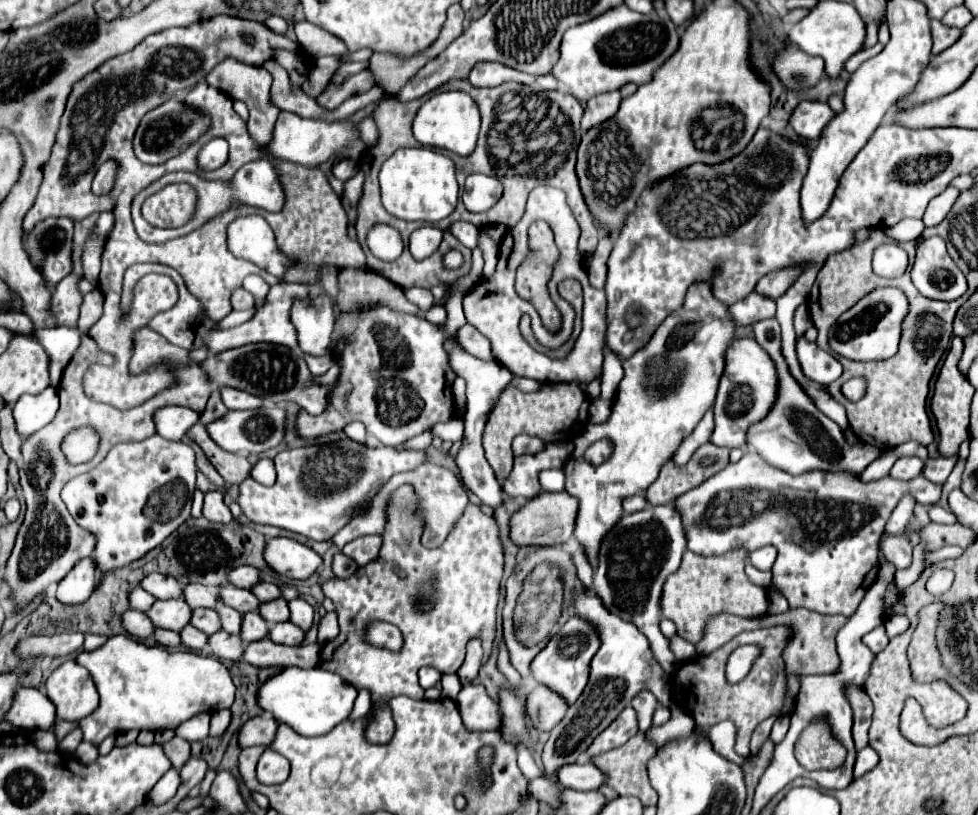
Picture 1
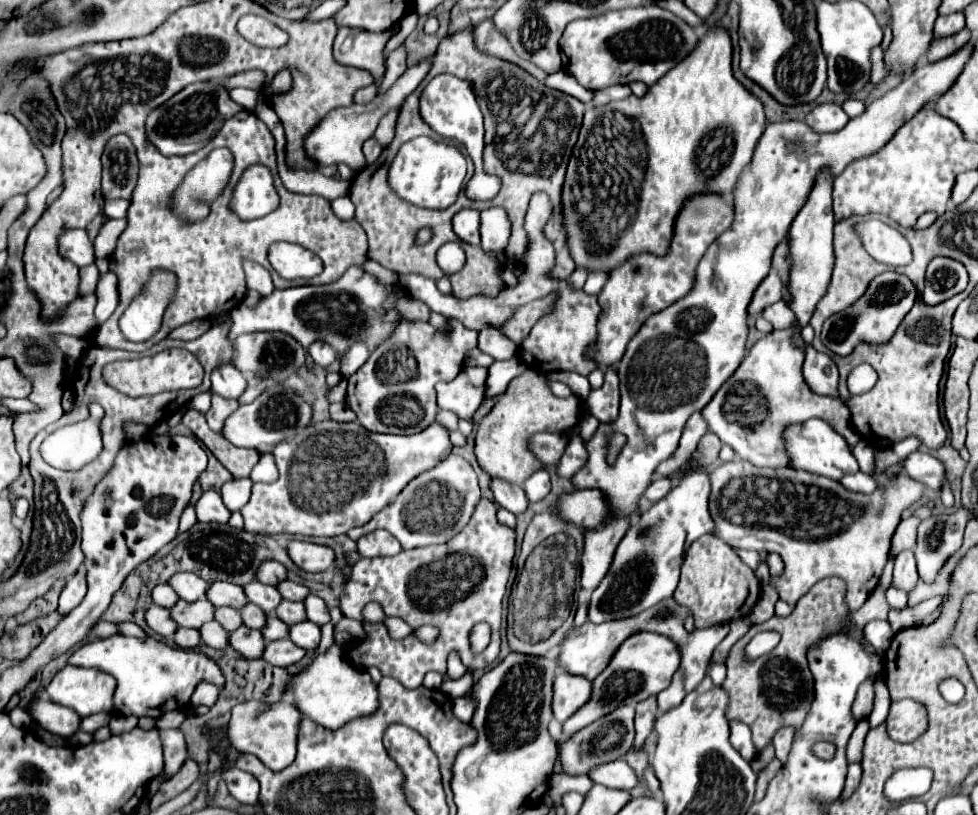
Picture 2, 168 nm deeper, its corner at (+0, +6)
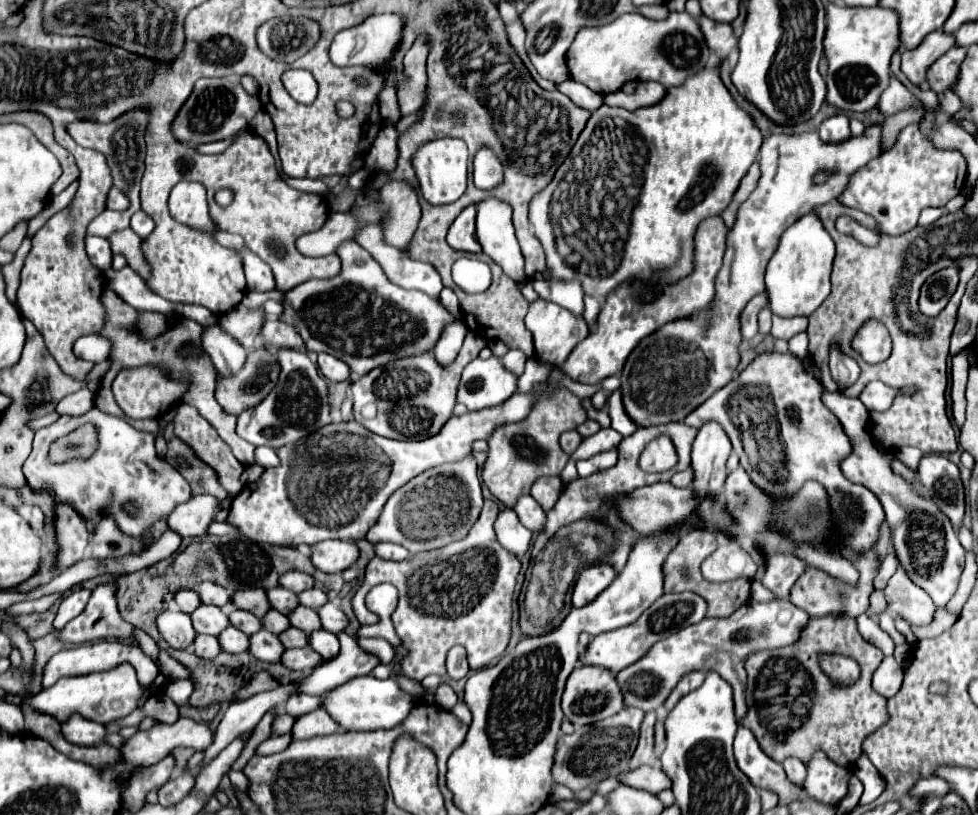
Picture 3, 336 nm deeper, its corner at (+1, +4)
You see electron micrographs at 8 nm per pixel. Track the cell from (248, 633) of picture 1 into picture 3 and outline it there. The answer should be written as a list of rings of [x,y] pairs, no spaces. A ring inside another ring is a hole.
[[[289,627],[289,631],[283,631],[283,635],[279,635],[279,641],[283,643],[285,649],[305,647],[305,645],[307,645],[307,635],[301,633],[301,631],[295,629],[295,627]]]

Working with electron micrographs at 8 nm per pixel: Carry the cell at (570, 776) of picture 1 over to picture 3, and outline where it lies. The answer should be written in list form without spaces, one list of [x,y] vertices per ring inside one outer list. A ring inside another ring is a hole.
[[[643,765],[643,767],[633,769],[633,771],[625,771],[617,779],[623,785],[645,789],[645,791],[651,791],[651,793],[659,793],[661,789],[671,787],[671,781],[667,779],[667,775],[661,769],[655,769],[655,767],[649,767],[649,765]]]

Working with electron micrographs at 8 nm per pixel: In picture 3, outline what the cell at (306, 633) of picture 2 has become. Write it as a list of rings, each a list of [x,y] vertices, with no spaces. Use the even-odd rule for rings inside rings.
[[[319,629],[319,631],[313,631],[309,637],[309,647],[313,651],[317,651],[323,659],[333,659],[337,653],[339,653],[339,641],[333,633],[325,631],[325,629]]]

